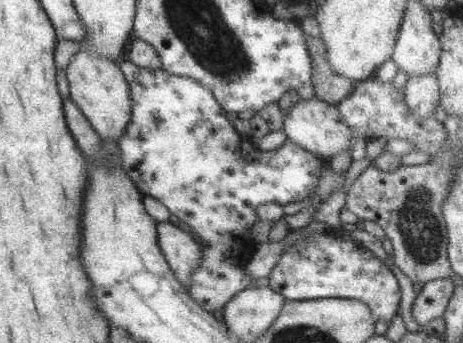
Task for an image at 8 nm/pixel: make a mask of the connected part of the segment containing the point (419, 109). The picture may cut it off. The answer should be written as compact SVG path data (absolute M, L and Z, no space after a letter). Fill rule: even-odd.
M436 71L427 75L409 78L405 85L405 101L410 112L417 117L434 116L440 101Z

